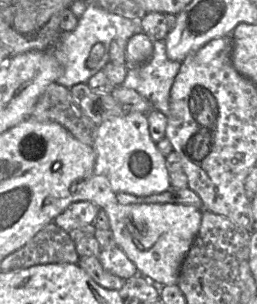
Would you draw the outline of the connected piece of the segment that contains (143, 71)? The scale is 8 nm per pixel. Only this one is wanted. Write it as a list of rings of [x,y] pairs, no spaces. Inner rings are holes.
[[[166,38],[154,40],[151,59],[147,63],[129,69],[120,86],[136,90],[150,101],[154,109],[167,116],[170,90],[180,66],[180,61],[168,59]]]

